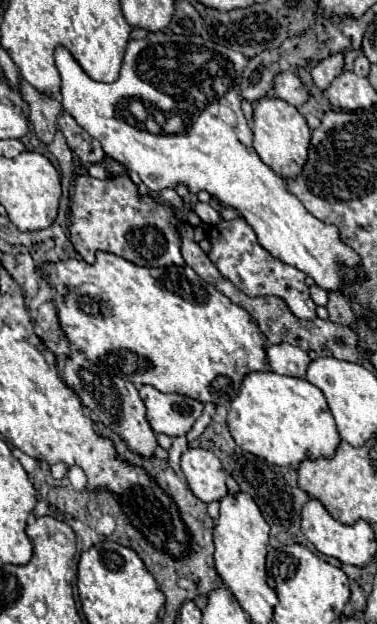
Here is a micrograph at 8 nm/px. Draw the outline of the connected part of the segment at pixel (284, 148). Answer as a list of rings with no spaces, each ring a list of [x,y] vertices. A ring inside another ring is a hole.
[[[261,98],[255,102],[253,116],[253,146],[259,158],[281,178],[293,180],[303,172],[311,142],[311,130],[299,110],[277,98]]]

